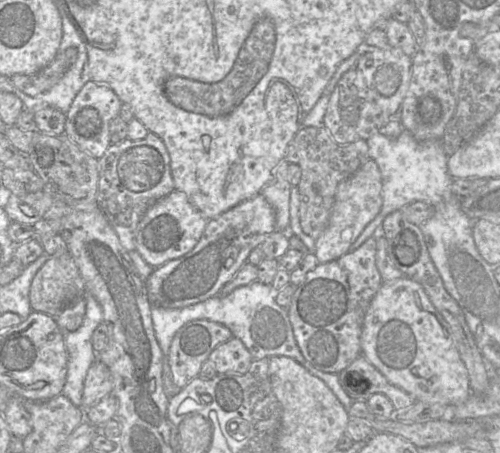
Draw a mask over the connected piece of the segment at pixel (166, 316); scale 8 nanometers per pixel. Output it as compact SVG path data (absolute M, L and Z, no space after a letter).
M259 280L251 284L236 288L226 296L216 295L203 302L184 308L167 309L151 306L151 319L155 337L163 353L162 380L167 397L173 397L178 389L173 380L169 365L169 349L176 332L188 322L194 320L209 320L226 326L233 337L240 339L250 352L253 360L271 358L273 356L286 356L302 365L310 374L322 380L336 395L345 410L348 412L353 400L342 388L338 374L325 373L310 364L302 355L294 337L292 325L287 309L280 307L275 300L276 292L270 285Z

